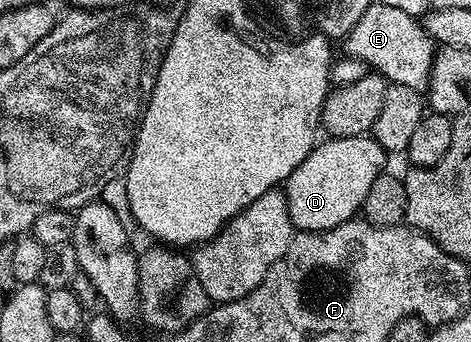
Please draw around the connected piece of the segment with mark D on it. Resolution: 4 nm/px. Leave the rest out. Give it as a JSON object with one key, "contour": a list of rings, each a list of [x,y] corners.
{"contour":[[[354,135],[355,137],[335,137],[332,141],[320,140],[297,171],[293,171],[285,182],[287,206],[292,226],[304,233],[320,233],[326,229],[337,227],[341,223],[352,220],[362,210],[365,195],[369,195],[369,187],[373,187],[373,179],[384,172],[383,165],[389,160],[387,150],[375,141],[371,135]]]}

